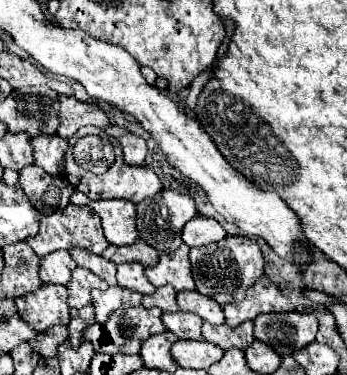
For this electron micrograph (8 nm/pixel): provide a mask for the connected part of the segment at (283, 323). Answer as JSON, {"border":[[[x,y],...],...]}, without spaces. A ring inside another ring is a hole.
{"border":[[[290,311],[290,313],[264,313],[258,315],[254,319],[254,337],[264,341],[266,345],[270,345],[278,355],[292,355],[294,349],[302,349],[308,343],[314,341],[318,331],[318,319],[312,313],[298,313],[298,311]]]}

